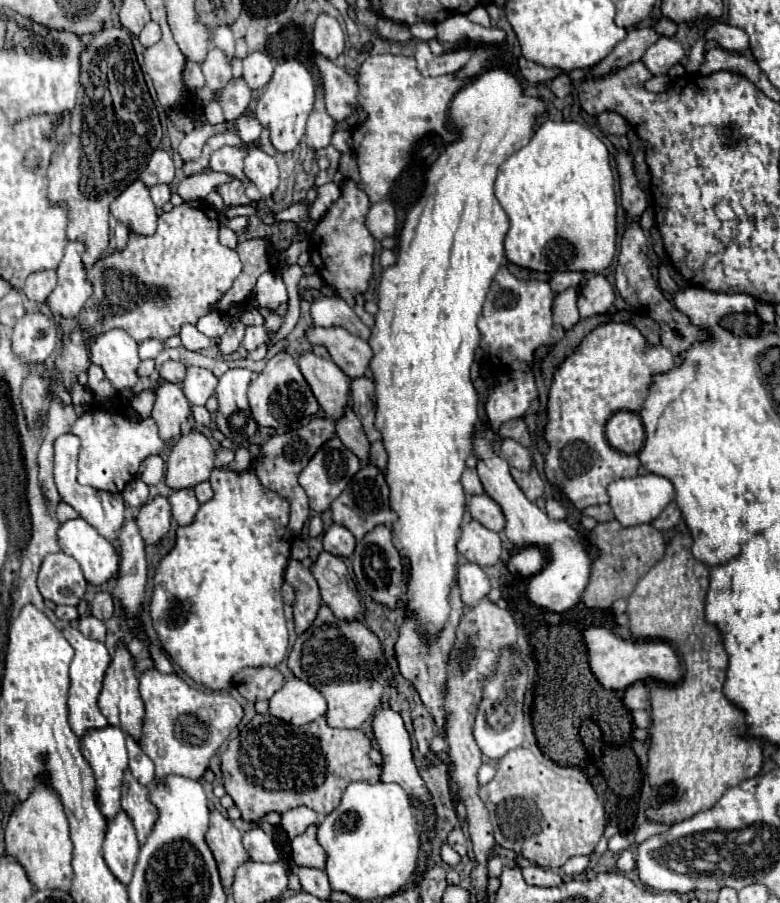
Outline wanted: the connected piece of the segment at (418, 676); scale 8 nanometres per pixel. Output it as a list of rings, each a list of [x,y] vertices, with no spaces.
[[[452,592],[450,594],[450,606],[452,606],[452,612],[450,612],[450,620],[444,628],[444,632],[440,634],[438,642],[434,646],[426,646],[420,638],[420,632],[418,632],[418,624],[414,618],[406,618],[400,626],[400,634],[398,634],[398,640],[394,644],[394,650],[396,650],[396,660],[398,660],[398,668],[400,668],[400,674],[418,690],[420,694],[420,700],[422,704],[426,706],[426,710],[432,714],[436,726],[440,728],[440,732],[444,732],[442,728],[446,726],[446,720],[448,720],[448,712],[444,708],[444,698],[446,698],[446,670],[448,670],[448,656],[450,656],[450,650],[454,646],[454,640],[456,640],[456,626],[458,626],[458,620],[462,616],[462,600],[460,600],[460,592]]]

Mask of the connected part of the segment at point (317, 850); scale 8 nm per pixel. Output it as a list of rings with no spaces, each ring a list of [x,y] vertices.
[[[308,826],[304,834],[300,834],[292,840],[292,860],[298,866],[324,868],[326,854],[316,840],[316,826]]]

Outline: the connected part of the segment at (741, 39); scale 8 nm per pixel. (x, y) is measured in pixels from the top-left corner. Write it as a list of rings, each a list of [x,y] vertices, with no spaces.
[[[716,22],[706,32],[706,38],[716,40],[724,50],[730,50],[730,52],[744,52],[748,48],[748,34],[724,22]]]

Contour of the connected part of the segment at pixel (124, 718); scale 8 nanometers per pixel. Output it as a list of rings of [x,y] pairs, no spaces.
[[[118,642],[116,650],[114,650],[114,656],[112,656],[112,662],[106,670],[102,692],[98,696],[98,706],[100,706],[102,714],[108,718],[108,722],[112,726],[118,726],[122,732],[134,736],[136,740],[140,738],[144,704],[142,704],[140,692],[138,692],[138,676],[136,676],[136,668],[134,668],[134,658],[122,642]]]

